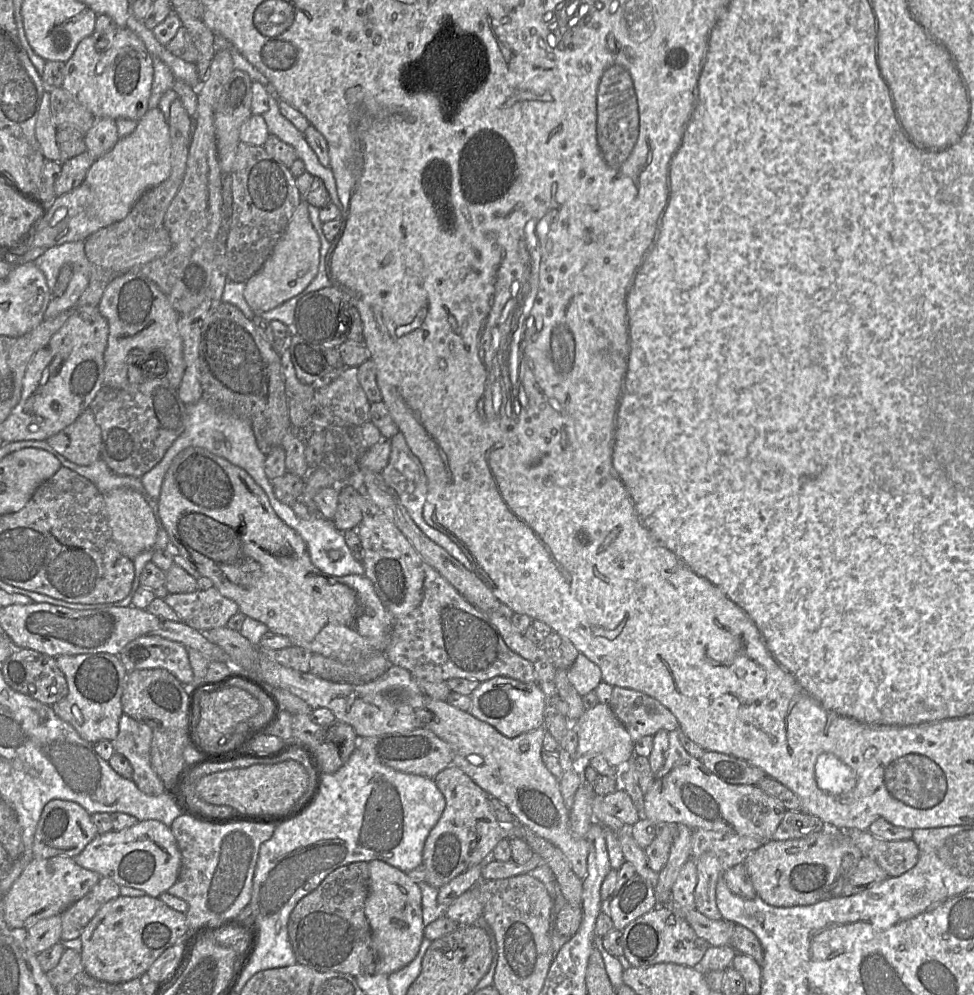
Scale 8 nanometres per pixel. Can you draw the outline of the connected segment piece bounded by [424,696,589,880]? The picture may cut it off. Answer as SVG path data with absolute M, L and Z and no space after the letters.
M425 696L424 706L432 713L432 720L425 727L445 741L452 750L452 765L461 769L491 798L497 798L512 813L515 821L527 827L559 848L567 857L574 873L581 879L587 876L589 845L586 838L576 837L570 828L570 813L565 806L560 790L560 781L547 769L543 760L543 739L547 732L544 726L508 738L490 724L479 720L468 711L462 711L447 701Z

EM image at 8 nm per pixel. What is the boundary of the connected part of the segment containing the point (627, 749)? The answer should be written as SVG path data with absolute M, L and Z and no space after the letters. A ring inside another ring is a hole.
M599 702L594 708L585 710L577 721L570 721L570 728L574 728L579 737L577 757L591 757L599 754L611 766L623 768L636 755L629 732L617 718L609 704Z

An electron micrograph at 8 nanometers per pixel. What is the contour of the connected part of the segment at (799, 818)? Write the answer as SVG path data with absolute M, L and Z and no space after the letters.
M786 810L773 839L787 840L803 838L822 831L824 827L824 822L816 816L802 811Z

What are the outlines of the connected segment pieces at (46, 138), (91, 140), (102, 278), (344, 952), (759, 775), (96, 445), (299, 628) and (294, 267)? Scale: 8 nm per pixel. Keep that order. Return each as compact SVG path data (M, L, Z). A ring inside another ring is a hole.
M44 92L35 124L35 136L44 158L58 162L60 150L56 140L56 130L51 116L50 95Z
M108 117L95 118L84 136L87 151L95 160L111 151L119 139L116 120Z
M176 99L171 103L170 115L167 123L169 126L169 134L171 140L170 175L164 182L146 191L135 203L126 218L96 231L84 240L85 254L89 261L95 266L93 266L93 270L89 278L89 284L80 296L76 307L98 306L104 290L112 280L121 275L124 275L129 271L138 271L141 266L152 260L164 256L171 249L170 236L164 226L164 216L171 201L177 194L183 182L192 135L192 119L186 112L179 99Z
M352 862L341 866L330 874L309 894L301 898L292 910L288 922L289 940L297 962L316 971L345 973L354 978L372 975L376 971L376 956L372 945L370 925L365 916L365 901L370 885L369 863Z
M705 751L700 759L714 775L730 784L757 785L766 773L747 761L719 752Z
M90 408L46 442L69 461L88 466L101 458L101 430Z
M188 447L184 449L174 458L165 474L158 499L158 514L169 536L170 543L179 551L180 555L201 576L209 578L221 595L233 600L238 605L239 612L246 617L257 620L267 626L269 631L286 637L293 645L304 648L312 654L320 654L343 663L360 662L374 653L384 653L390 642L393 623L389 612L376 594L369 578L365 575L332 577L316 568L311 562L307 546L302 537L277 516L269 503L266 493L244 469L204 448Z
M301 201L288 225L261 269L244 288L244 298L254 312L272 310L300 295L315 278L320 262L320 240L308 212L308 202Z

